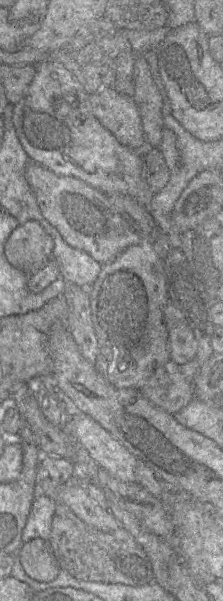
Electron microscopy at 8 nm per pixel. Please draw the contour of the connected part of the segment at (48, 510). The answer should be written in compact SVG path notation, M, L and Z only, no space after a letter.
M37 493L22 532L22 543L34 538L48 539L57 502L44 493Z

